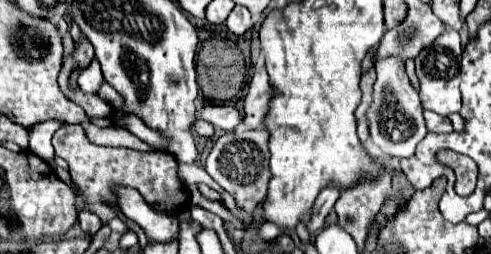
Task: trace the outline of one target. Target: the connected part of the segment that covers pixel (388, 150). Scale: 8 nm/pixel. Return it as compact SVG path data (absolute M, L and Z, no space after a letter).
M387 57L377 61L375 71L377 71L377 81L373 85L373 103L367 111L371 139L375 147L379 147L381 153L385 155L411 157L411 153L415 153L417 143L427 135L419 95L411 87L405 75L405 65L397 57Z

